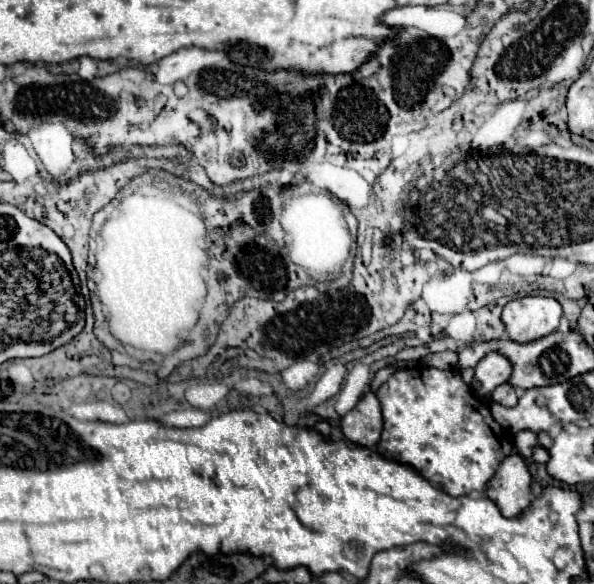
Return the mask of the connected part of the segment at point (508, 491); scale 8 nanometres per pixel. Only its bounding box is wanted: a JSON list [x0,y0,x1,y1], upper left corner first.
[487,454,533,516]

